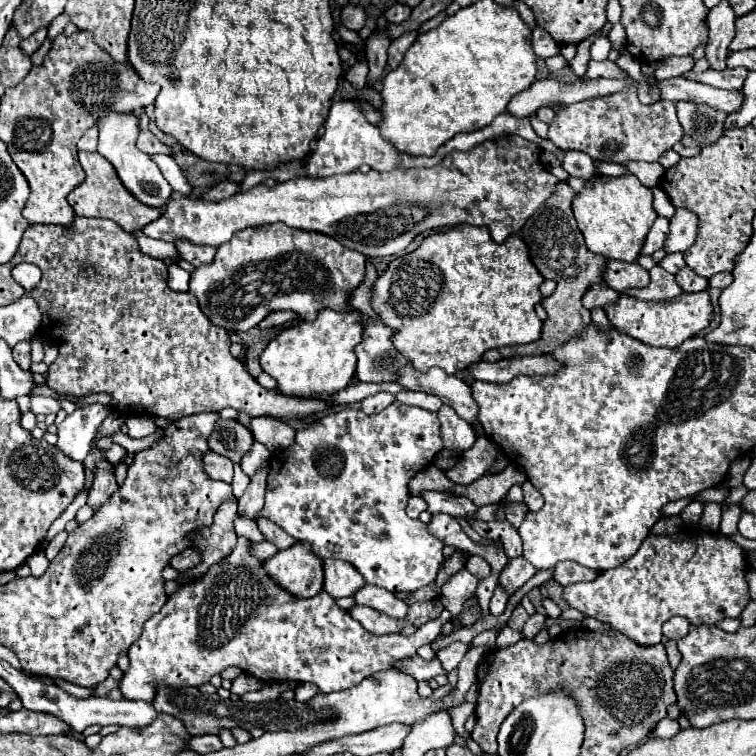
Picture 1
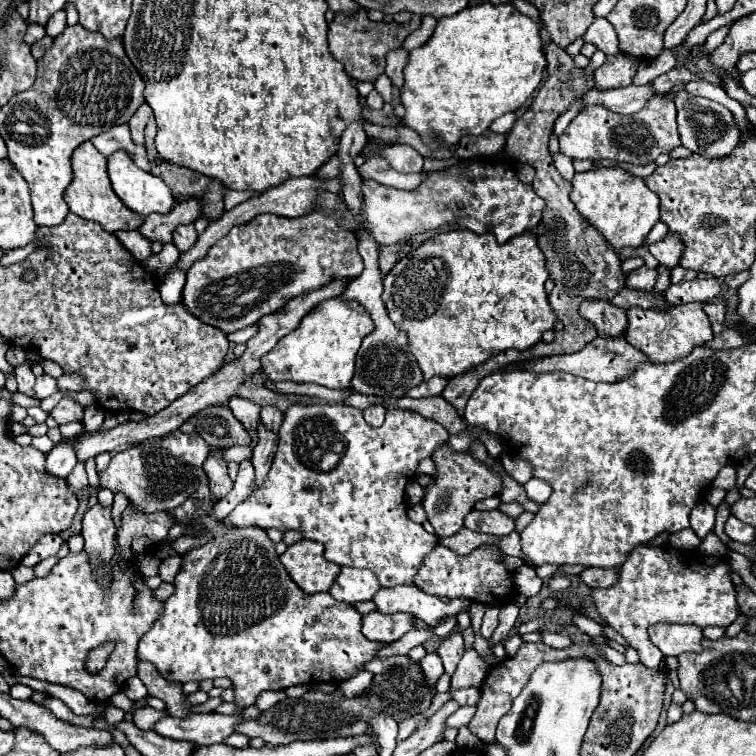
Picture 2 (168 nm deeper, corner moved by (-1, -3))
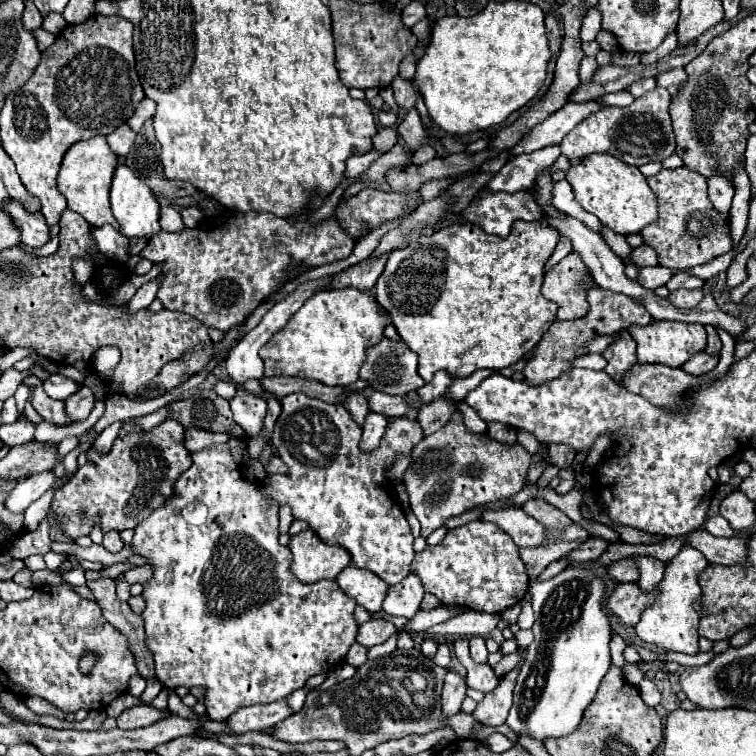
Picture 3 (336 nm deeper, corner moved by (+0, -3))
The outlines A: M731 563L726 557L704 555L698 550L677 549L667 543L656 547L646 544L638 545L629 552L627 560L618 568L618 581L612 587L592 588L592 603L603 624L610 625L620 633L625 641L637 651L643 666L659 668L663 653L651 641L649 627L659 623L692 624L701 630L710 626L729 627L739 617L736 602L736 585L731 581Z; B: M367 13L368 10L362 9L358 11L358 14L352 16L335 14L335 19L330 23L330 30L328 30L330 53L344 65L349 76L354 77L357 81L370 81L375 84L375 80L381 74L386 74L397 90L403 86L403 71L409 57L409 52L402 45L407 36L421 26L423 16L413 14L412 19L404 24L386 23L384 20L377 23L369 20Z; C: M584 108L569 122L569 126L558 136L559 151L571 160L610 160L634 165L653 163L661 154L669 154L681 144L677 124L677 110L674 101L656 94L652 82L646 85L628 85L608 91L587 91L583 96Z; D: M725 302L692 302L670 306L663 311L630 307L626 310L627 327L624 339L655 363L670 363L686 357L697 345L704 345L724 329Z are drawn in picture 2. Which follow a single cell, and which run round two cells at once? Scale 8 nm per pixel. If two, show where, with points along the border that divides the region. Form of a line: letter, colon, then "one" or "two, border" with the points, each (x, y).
A: one
B: two, border (401, 46), (391, 49), (385, 55), (384, 73)
C: two, border (656, 94), (639, 110), (631, 114), (615, 112), (597, 103), (584, 106)
D: two, border (706, 303), (703, 309), (708, 316), (714, 335)

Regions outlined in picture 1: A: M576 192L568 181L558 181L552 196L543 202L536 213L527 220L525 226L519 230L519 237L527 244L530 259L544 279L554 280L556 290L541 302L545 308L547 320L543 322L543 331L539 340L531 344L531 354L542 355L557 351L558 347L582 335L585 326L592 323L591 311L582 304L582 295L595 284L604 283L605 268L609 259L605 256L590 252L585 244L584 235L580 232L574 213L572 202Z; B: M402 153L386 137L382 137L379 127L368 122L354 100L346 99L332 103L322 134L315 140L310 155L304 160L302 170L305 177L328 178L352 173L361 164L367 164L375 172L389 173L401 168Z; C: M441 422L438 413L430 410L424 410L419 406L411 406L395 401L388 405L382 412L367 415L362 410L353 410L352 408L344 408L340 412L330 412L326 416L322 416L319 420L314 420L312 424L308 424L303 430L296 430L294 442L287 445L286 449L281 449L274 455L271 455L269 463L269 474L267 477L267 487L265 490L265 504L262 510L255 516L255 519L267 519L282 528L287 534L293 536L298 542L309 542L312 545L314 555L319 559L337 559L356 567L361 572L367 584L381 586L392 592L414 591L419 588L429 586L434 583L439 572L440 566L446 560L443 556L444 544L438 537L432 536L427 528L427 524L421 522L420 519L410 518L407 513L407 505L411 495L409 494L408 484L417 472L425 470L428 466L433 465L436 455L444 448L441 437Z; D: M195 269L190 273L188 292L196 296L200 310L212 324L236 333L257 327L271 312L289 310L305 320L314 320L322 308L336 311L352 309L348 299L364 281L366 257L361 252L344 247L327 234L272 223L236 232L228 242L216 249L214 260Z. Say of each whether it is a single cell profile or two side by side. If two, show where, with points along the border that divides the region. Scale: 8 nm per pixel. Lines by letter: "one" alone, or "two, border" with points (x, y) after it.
A: one
B: one
C: one
D: one

